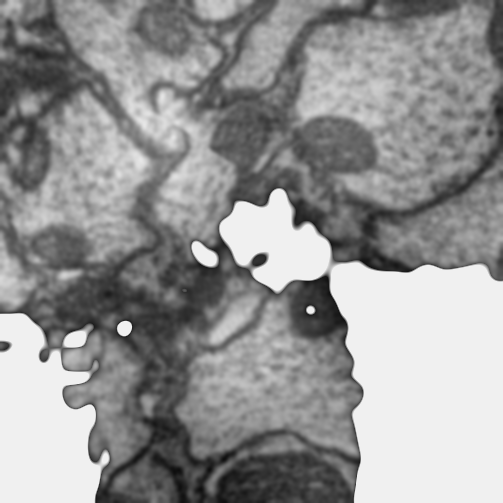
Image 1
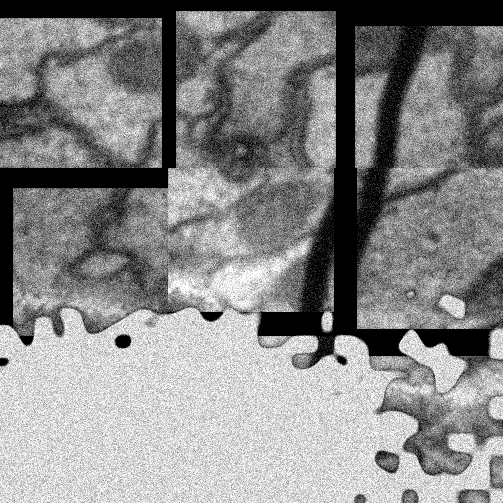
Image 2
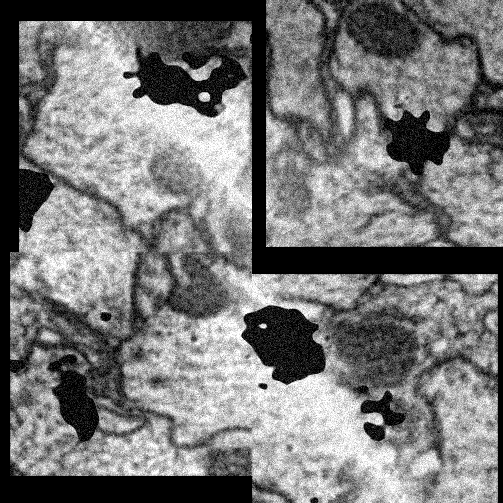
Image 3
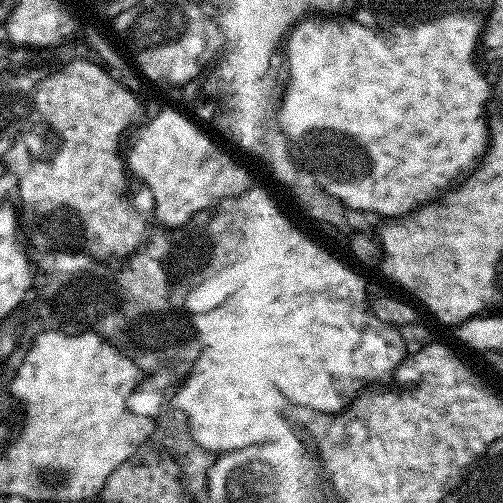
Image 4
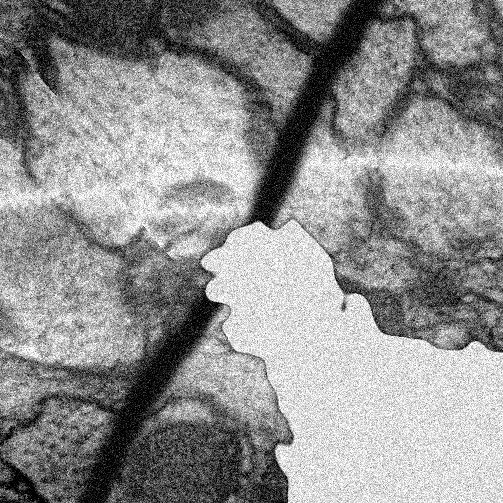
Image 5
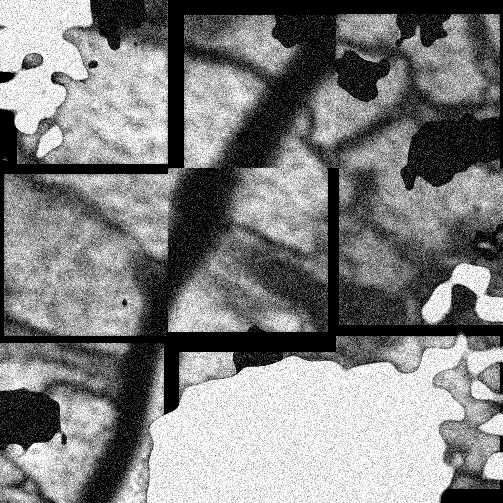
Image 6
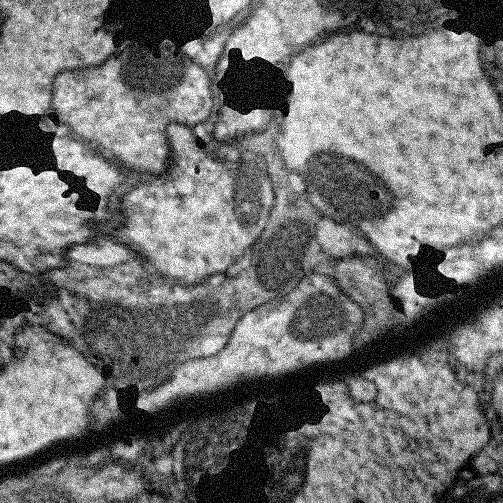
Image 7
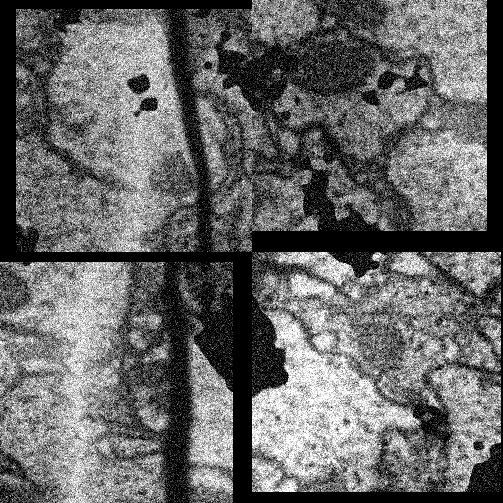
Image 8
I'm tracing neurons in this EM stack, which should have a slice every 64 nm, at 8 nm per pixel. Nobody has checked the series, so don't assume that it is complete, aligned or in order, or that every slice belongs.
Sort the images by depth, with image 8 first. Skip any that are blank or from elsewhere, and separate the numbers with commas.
8, 3, 2, 7, 5, 6, 4, 1

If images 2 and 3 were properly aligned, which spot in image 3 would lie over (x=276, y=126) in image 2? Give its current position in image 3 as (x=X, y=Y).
(x=274, y=92)

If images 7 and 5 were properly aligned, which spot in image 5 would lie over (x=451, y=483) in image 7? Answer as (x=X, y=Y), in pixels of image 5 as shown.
(x=41, y=500)

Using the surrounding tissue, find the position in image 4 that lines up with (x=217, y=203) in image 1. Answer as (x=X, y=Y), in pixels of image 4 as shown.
(x=210, y=157)

